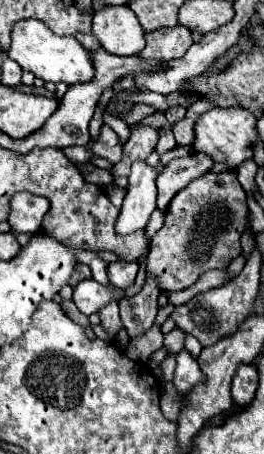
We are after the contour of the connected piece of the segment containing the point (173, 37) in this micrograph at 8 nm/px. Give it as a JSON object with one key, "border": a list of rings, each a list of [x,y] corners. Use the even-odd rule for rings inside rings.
{"border":[[[177,24],[173,28],[161,28],[159,32],[147,32],[145,34],[145,50],[137,54],[142,59],[156,59],[168,62],[181,58],[189,46],[193,44],[193,36],[189,28]],[[165,30],[165,32],[161,32]]]}

